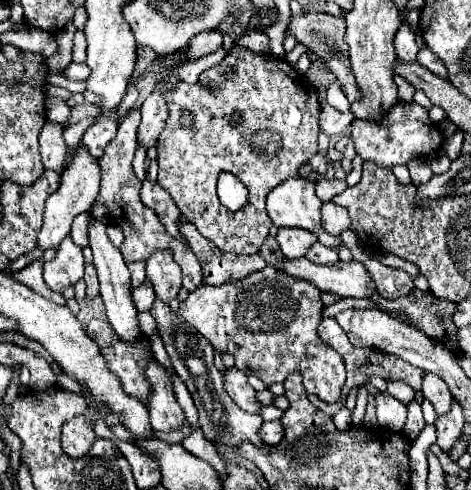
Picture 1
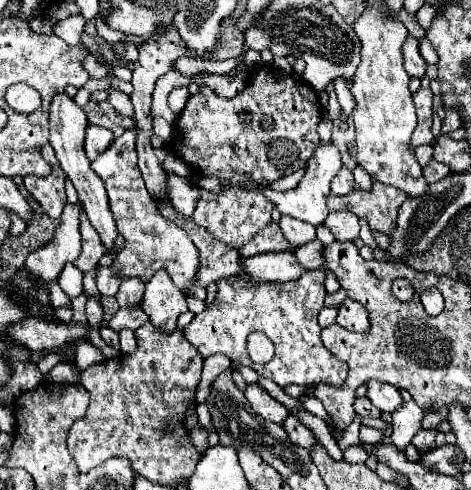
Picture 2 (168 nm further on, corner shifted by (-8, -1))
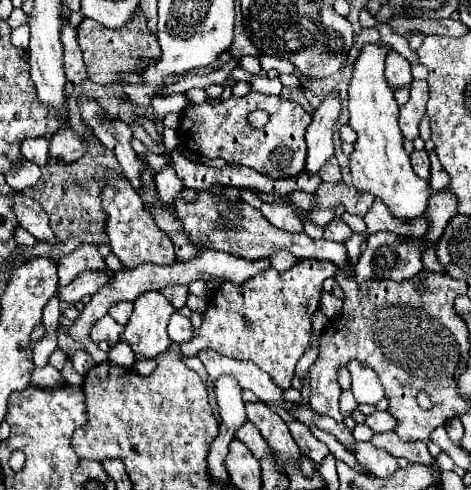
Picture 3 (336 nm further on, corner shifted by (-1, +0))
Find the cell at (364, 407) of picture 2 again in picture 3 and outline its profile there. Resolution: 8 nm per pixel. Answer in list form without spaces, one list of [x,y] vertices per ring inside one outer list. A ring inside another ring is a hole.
[[[343,390],[343,394],[341,394],[341,414],[351,416],[351,412],[355,412],[357,408],[359,408],[359,404],[355,402],[351,390]]]

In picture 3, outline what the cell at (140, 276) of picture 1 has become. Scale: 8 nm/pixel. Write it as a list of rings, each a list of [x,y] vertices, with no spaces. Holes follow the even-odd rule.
[[[117,302],[113,308],[109,308],[109,314],[119,322],[125,324],[133,312],[133,302]]]

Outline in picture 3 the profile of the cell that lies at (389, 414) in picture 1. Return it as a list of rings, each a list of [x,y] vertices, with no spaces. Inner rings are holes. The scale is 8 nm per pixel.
[[[355,360],[347,370],[351,372],[351,390],[359,404],[377,404],[385,396],[383,384],[369,366]]]

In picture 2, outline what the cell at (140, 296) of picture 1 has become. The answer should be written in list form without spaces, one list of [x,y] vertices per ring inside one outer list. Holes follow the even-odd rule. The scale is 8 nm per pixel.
[[[136,307],[136,309],[120,309],[114,317],[112,317],[112,321],[108,321],[108,327],[112,329],[112,331],[122,331],[122,329],[132,329],[132,331],[136,331],[142,323],[146,323],[148,321],[148,317],[144,315],[144,311],[140,309],[140,307]]]

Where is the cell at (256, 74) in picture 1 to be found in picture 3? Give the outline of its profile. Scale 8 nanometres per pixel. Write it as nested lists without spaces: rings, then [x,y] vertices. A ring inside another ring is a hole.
[[[251,90],[247,96],[231,96],[217,106],[211,100],[203,104],[187,104],[181,112],[181,124],[177,128],[181,148],[195,156],[223,158],[229,164],[249,166],[269,178],[289,178],[297,176],[305,168],[305,132],[311,122],[311,116],[303,110],[299,102],[285,100],[281,96],[265,96],[257,90]],[[255,108],[261,108],[269,114],[269,124],[261,130],[255,130],[247,124],[247,114]]]

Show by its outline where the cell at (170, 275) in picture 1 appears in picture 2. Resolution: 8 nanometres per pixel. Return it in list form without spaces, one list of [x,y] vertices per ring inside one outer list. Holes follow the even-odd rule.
[[[158,271],[146,283],[146,293],[140,307],[148,315],[150,323],[164,333],[172,333],[176,329],[180,313],[188,311],[186,295],[176,289],[176,285],[172,285],[168,273],[164,271]]]

